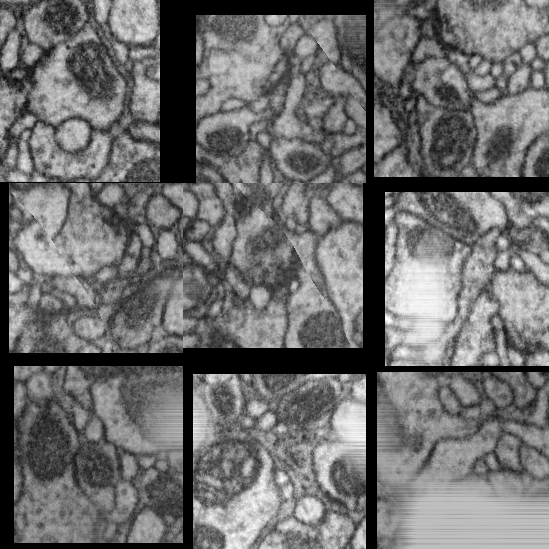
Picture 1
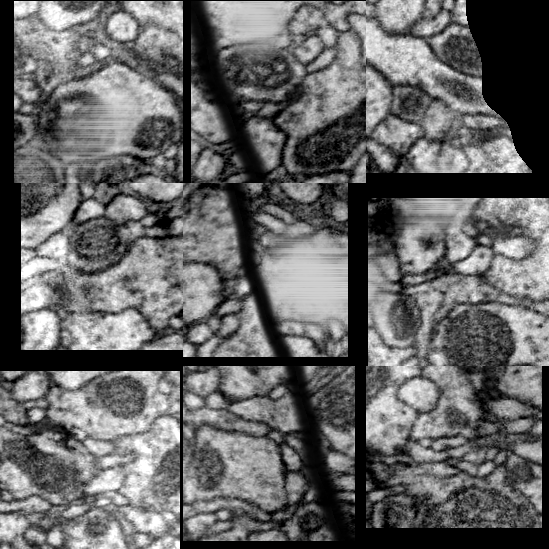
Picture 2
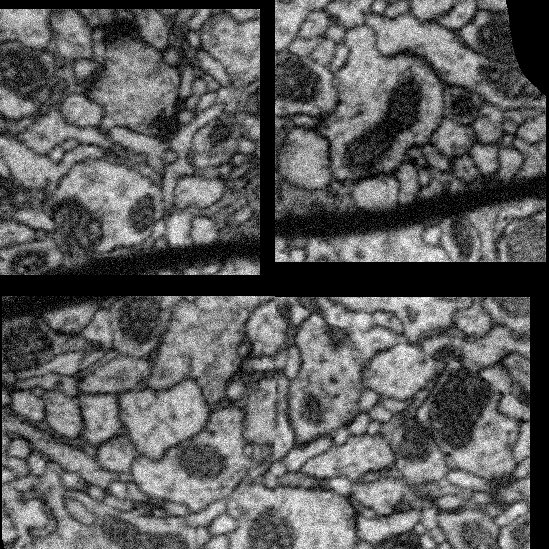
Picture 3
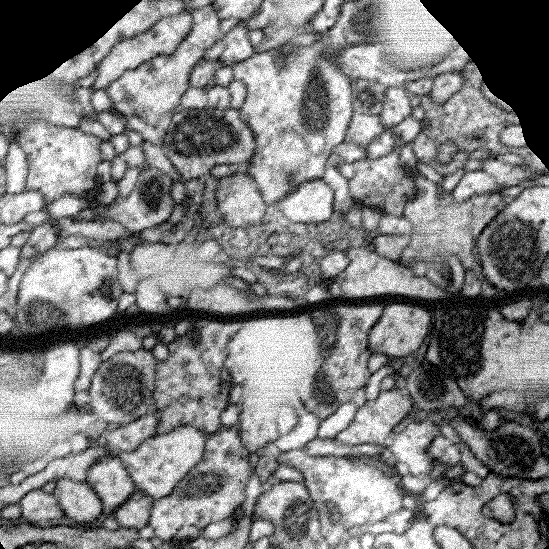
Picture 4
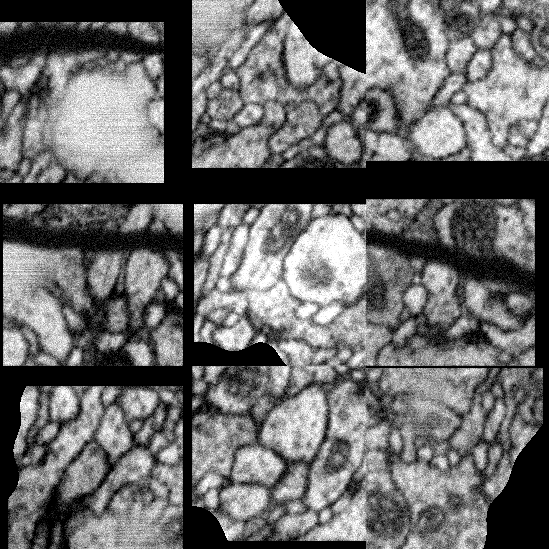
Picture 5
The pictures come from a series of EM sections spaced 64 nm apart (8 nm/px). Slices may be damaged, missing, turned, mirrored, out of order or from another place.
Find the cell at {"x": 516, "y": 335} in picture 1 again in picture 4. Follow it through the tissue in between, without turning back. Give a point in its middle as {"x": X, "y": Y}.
{"x": 329, "y": 337}

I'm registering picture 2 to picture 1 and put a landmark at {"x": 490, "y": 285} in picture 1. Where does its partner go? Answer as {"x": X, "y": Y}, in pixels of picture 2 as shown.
{"x": 233, "y": 410}

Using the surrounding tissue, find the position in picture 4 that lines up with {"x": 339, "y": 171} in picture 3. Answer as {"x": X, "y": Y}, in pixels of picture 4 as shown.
{"x": 272, "y": 203}

